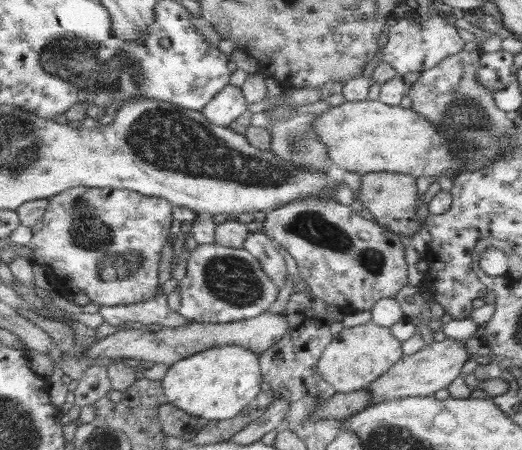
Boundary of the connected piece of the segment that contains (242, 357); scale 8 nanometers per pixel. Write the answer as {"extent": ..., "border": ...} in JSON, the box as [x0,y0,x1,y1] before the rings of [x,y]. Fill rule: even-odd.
{"extent":[163,345,262,420],"border":[[[226,345],[196,353],[172,364],[164,378],[163,389],[168,402],[204,420],[232,420],[255,404],[262,392],[260,355],[244,346]]]}

